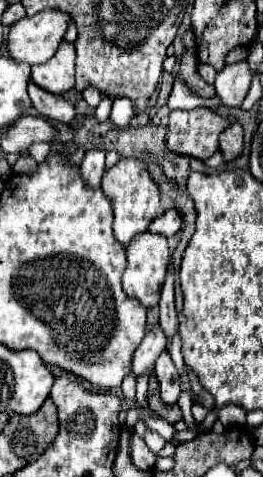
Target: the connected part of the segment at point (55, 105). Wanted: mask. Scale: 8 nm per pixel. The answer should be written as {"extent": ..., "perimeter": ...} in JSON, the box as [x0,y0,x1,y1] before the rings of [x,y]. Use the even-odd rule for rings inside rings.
{"extent":[29,81,75,123],"perimeter":[[[29,81],[29,97],[31,97],[31,103],[37,109],[37,113],[51,121],[69,123],[75,117],[75,107],[67,99],[63,99],[61,95],[47,93],[33,81]]]}

